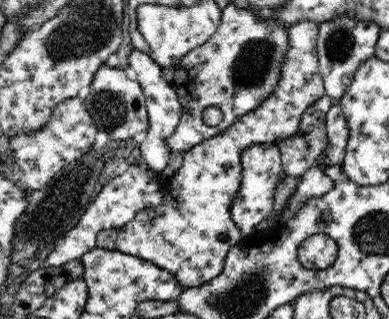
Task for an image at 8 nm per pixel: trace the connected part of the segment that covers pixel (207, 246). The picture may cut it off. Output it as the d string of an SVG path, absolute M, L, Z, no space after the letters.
M304 20L292 25L287 31L289 34L288 51L282 63L280 80L274 91L254 111L243 115L224 133L194 145L183 154L180 169L171 179L165 179L163 182L164 195L166 195L164 202L158 207L142 208L132 221L121 227L117 231L116 250L151 261L158 267L166 269L184 288L204 285L222 273L229 249L243 236L241 229L238 229L230 217L230 208L241 184L241 151L252 145L275 144L295 135L299 129L302 114L325 94L317 54L319 24Z

